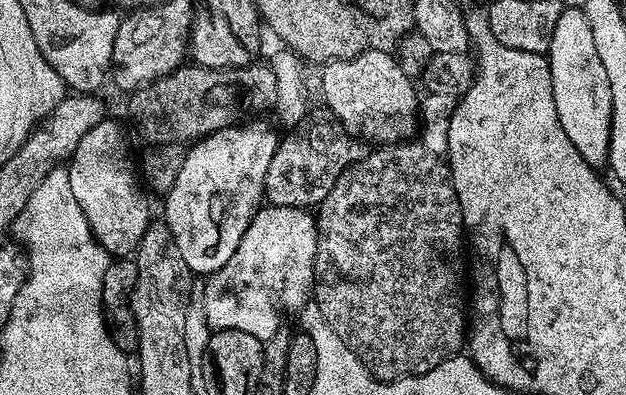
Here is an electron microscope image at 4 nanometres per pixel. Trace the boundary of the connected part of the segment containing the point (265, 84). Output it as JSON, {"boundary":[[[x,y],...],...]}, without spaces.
{"boundary":[[[262,62],[225,69],[183,65],[157,83],[139,87],[129,96],[130,115],[142,142],[136,147],[140,175],[151,192],[165,193],[172,189],[174,176],[182,168],[188,148],[198,140],[213,131],[222,131],[249,111],[277,108],[276,73],[269,62]]]}

